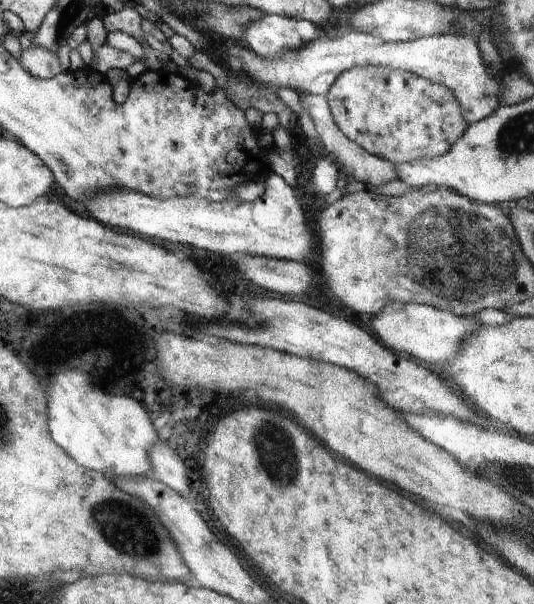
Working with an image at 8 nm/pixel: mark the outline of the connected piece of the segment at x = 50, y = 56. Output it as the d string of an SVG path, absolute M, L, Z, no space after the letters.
M35 46L22 49L16 58L23 69L35 77L48 80L61 73L61 68L59 68L61 63L57 52Z

